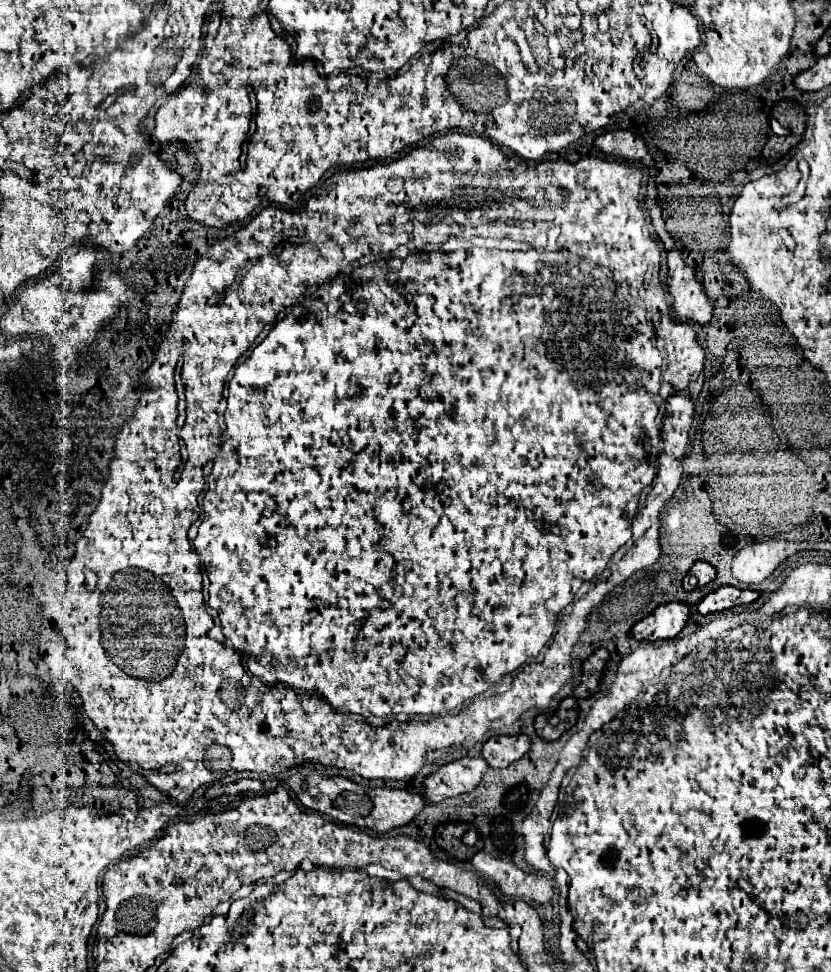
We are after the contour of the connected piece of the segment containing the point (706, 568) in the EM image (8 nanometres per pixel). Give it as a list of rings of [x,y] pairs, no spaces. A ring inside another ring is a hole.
[[[696,562],[690,572],[684,576],[684,590],[694,590],[700,586],[706,586],[708,582],[712,582],[716,578],[716,568],[710,566],[708,562]]]

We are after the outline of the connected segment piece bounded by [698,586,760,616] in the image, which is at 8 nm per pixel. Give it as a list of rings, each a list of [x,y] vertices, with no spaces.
[[[724,586],[724,588],[718,588],[716,592],[708,594],[698,604],[698,612],[706,616],[706,614],[714,614],[714,612],[720,612],[720,610],[740,606],[740,604],[752,604],[758,598],[760,598],[760,592],[756,592],[756,590],[740,590],[740,588],[734,588],[734,586]]]

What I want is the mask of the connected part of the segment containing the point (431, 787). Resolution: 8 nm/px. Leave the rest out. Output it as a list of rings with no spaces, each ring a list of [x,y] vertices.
[[[462,758],[450,762],[424,780],[424,798],[428,802],[442,802],[444,798],[472,792],[472,788],[480,784],[484,770],[488,770],[484,758]]]

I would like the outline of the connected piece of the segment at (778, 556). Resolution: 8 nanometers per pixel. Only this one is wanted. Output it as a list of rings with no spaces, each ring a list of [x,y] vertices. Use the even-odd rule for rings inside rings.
[[[766,540],[742,548],[732,562],[732,574],[746,584],[764,582],[788,556],[796,554],[800,546],[796,542]]]

